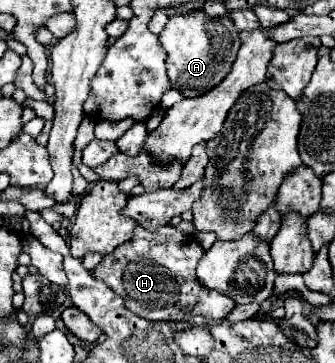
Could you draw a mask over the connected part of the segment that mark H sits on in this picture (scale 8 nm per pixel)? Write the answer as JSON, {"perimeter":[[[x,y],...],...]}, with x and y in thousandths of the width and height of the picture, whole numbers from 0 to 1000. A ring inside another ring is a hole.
{"perimeter":[[[409,623],[397,656],[379,672],[319,700],[272,749],[290,771],[307,771],[331,799],[367,815],[373,843],[439,882],[546,882],[558,865],[606,865],[636,882],[666,882],[701,832],[666,804],[618,804],[594,771],[582,771],[582,738],[606,711],[600,672],[546,645],[522,623],[487,623],[463,639]]]}

